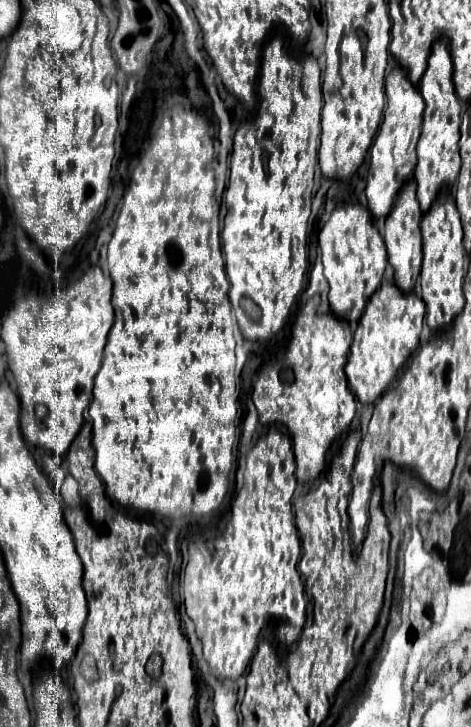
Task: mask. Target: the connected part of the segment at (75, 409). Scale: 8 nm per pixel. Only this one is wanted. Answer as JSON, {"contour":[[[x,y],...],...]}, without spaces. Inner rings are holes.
{"contour":[[[89,268],[75,284],[63,288],[61,300],[57,294],[37,296],[29,294],[15,302],[7,312],[3,322],[1,338],[7,350],[7,364],[17,382],[17,394],[21,400],[21,430],[31,446],[39,446],[55,456],[63,456],[77,432],[81,430],[85,410],[89,408],[93,378],[97,376],[103,362],[103,348],[107,344],[109,330],[113,326],[113,306],[111,306],[111,278],[107,278],[101,268]]]}

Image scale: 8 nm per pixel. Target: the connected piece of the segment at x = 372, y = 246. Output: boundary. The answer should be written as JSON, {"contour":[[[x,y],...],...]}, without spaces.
{"contour":[[[339,204],[319,232],[319,248],[325,266],[323,274],[329,282],[329,310],[345,322],[357,322],[369,298],[377,292],[387,268],[385,244],[367,208]]]}

